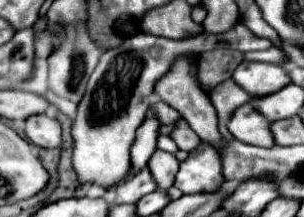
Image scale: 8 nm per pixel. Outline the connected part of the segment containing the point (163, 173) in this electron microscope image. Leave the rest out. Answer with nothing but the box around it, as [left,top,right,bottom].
[149,149,179,191]

